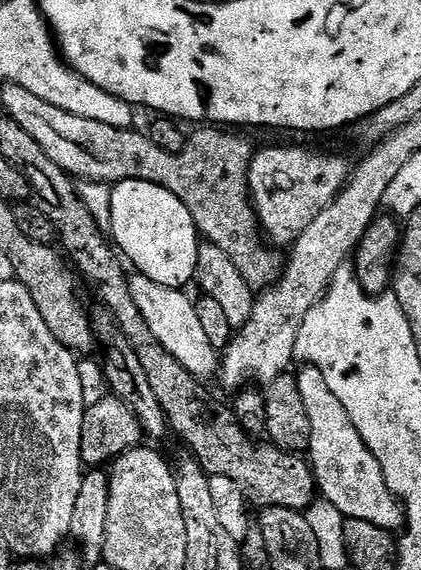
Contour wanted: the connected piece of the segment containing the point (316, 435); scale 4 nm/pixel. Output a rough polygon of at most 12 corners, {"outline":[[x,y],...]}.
{"outline":[[323,371],[296,378],[311,419],[307,460],[346,519],[400,530],[387,487]]}

